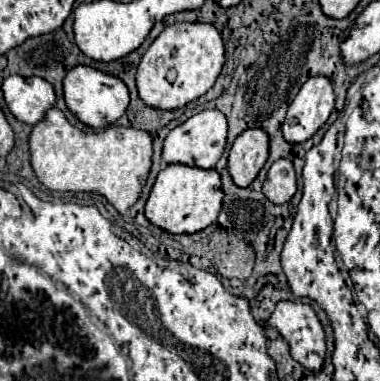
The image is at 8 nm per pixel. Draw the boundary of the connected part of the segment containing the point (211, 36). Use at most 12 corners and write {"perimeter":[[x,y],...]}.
{"perimeter":[[211,24],[167,26],[135,82],[151,108],[183,108],[225,62]]}

